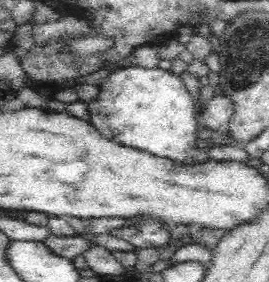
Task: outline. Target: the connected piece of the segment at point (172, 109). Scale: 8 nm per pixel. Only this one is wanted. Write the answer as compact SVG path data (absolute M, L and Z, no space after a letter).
M133 65L115 71L98 87L98 96L87 104L87 109L90 122L101 136L155 157L167 158L181 166L189 164L191 151L197 149L197 124L201 120L195 119L196 103L178 74L170 70L164 71L159 67L143 68Z

